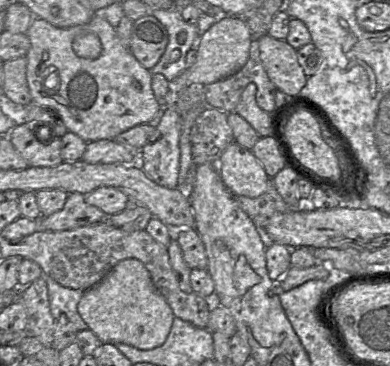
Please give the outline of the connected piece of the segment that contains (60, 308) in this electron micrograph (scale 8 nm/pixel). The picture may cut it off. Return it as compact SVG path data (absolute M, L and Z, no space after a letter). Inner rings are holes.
M45 276L48 288L50 310L55 320L60 319L60 315L75 325L78 331L88 329L88 325L78 313L78 303L85 291L64 287L52 278Z

